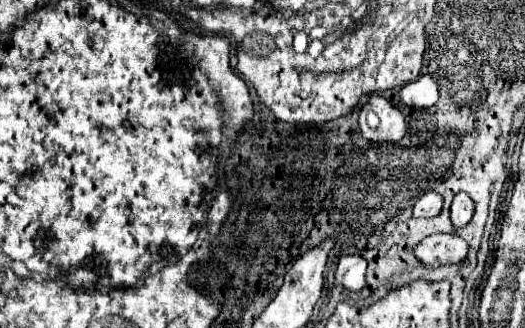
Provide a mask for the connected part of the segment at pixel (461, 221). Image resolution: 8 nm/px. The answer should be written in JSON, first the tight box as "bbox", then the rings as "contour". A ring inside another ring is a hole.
{"bbox":[451,193,473,227],"contour":[[[459,193],[455,195],[453,203],[451,203],[451,221],[455,227],[465,227],[471,217],[473,217],[473,201],[469,199],[467,193]]]}

